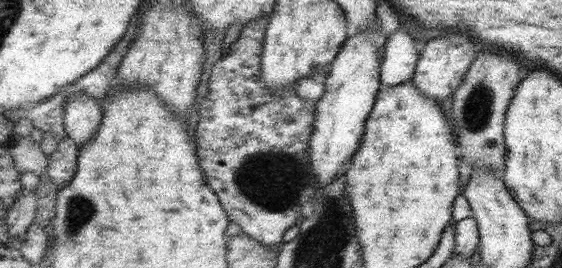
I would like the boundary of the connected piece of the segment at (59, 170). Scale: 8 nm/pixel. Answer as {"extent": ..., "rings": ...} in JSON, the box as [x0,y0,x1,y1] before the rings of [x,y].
{"extent":[47,135,78,190],"rings":[[[66,135],[66,138],[60,139],[57,150],[51,156],[48,156],[47,173],[59,190],[68,186],[68,183],[74,178],[74,174],[76,174],[78,150],[74,140]]]}

